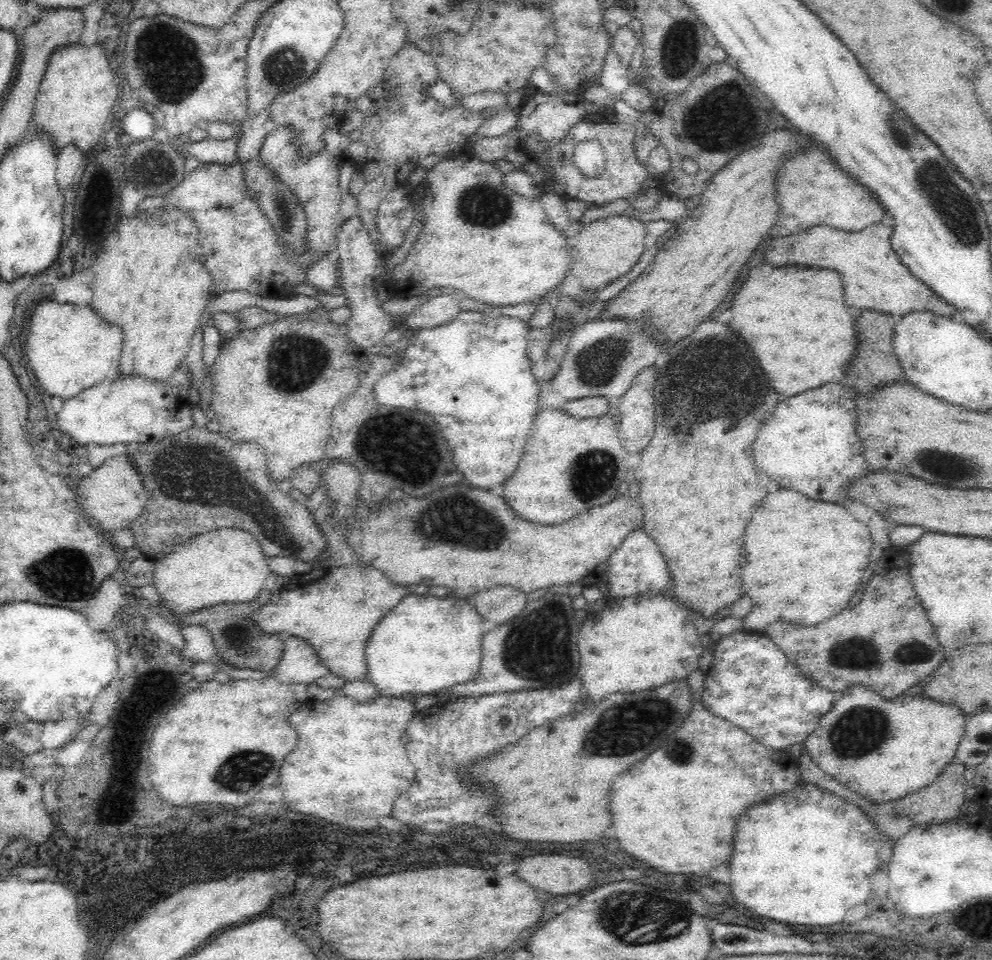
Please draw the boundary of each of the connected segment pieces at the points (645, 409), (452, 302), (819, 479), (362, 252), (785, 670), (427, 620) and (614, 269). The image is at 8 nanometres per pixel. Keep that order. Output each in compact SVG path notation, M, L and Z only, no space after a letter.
M658 366L644 368L636 375L636 380L631 384L632 388L629 388L622 398L609 400L609 415L615 420L620 444L624 444L624 450L628 452L644 450L654 436L654 382L657 369Z
M450 295L436 296L417 306L411 314L403 315L406 325L412 331L424 328L438 328L452 323L462 311L460 302Z
M824 384L810 392L796 394L784 402L780 402L774 414L762 424L758 438L754 442L754 462L756 466L766 472L772 480L778 480L782 488L806 495L814 500L827 503L838 503L851 500L847 488L860 476L866 476L868 462L864 460L861 438L856 426L856 392L852 388L842 388L840 384Z
M358 215L344 220L336 235L338 268L341 277L338 289L340 289L339 293L347 299L346 307L351 312L350 319L346 323L347 335L361 349L369 351L370 347L382 343L382 338L392 330L395 323L395 320L378 304L375 296L375 284L381 269L381 258L376 252L369 230Z
M732 631L712 645L709 655L713 663L704 680L701 697L704 707L744 729L768 749L787 752L787 747L803 743L841 697L841 693L822 688L804 674L764 634Z
M449 593L445 597L430 594L406 595L386 616L380 619L365 646L367 678L384 697L402 694L437 694L451 686L475 679L481 669L481 638L486 632L483 618L464 597Z
M624 213L591 221L571 241L572 270L570 274L579 280L580 285L593 292L614 283L620 276L629 272L640 260L644 252L646 223Z

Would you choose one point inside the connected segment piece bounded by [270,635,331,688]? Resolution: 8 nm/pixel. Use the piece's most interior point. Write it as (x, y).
(300, 665)

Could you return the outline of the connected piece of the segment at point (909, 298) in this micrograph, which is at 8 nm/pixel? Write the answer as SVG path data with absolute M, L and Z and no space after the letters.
M881 222L867 226L860 232L846 232L828 225L816 225L787 237L770 240L764 260L772 266L804 266L835 271L842 277L846 304L860 310L878 311L896 319L912 311L926 311L961 320L955 306L942 300L900 262L891 245L892 231L892 227Z

